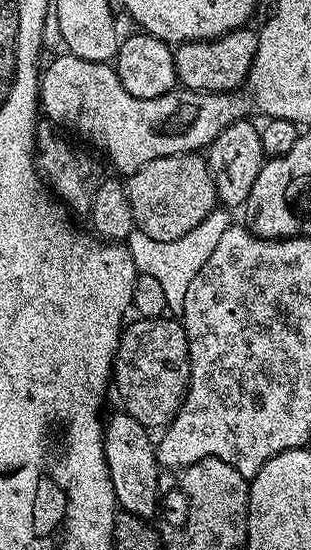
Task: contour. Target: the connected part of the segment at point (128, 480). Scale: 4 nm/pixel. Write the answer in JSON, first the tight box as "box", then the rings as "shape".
{"box":[103,413,161,521],"shape":[[[126,413],[118,414],[111,420],[108,418],[103,428],[103,452],[109,477],[113,481],[115,502],[126,514],[151,521],[156,518],[161,507],[161,491],[159,495],[161,468],[157,447],[153,442],[152,432],[143,427],[141,421]]]}

